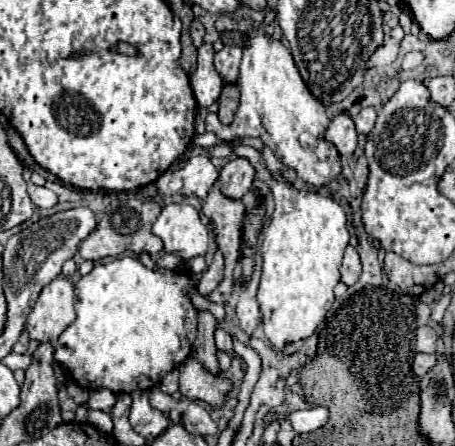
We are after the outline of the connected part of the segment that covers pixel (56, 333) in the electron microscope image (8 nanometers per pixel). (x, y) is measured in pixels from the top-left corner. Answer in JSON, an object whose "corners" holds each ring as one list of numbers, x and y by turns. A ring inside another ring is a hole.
{"corners":[[56,277,42,289,28,315,26,329,34,341,54,343,74,319,74,285,66,277]]}

